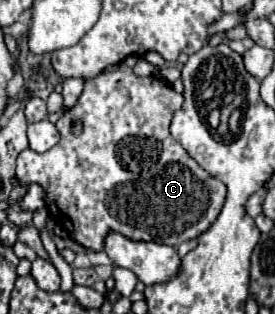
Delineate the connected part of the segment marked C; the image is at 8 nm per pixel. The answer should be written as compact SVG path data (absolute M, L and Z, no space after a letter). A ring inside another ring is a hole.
M121 64L119 70L103 72L85 82L85 90L77 104L57 122L61 140L43 154L31 148L23 150L17 158L17 176L27 184L43 186L47 192L45 204L51 220L61 224L73 240L85 248L91 246L91 250L103 250L107 230L119 230L133 240L151 240L167 246L179 246L189 238L199 238L217 220L227 188L205 172L183 150L183 146L171 138L169 124L181 104L183 94L177 94L167 82L157 76L139 78L129 66ZM73 120L83 122L83 132L79 136L71 134Z

